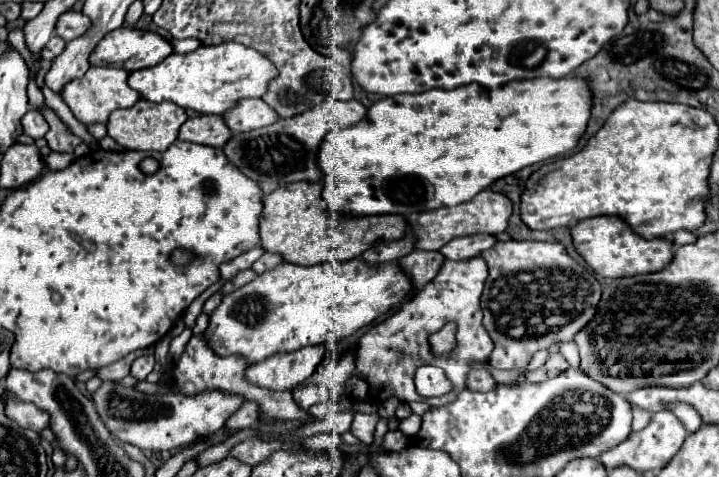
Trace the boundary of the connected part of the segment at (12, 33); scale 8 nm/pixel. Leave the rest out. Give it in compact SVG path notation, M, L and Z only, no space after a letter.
M18 28L11 29L8 33L8 41L18 52L20 52L26 64L30 67L34 62L34 57L32 57L32 53L30 53L26 47L23 30Z

